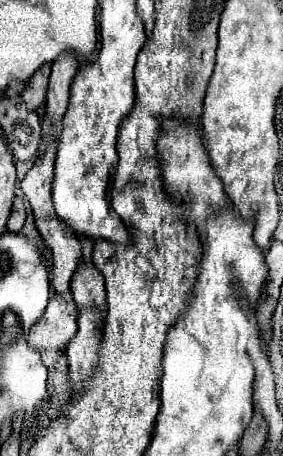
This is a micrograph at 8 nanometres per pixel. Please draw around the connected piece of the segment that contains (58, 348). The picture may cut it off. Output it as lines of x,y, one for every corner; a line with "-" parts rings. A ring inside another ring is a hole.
54,294
48,300
44,316
40,318
40,322
36,322
36,326
32,326
28,334
28,344
40,352
42,361
48,369
47,389
48,384
68,384
70,386
66,348
70,338
76,334
76,330
78,330
78,306
74,304
74,300
64,298
64,294

